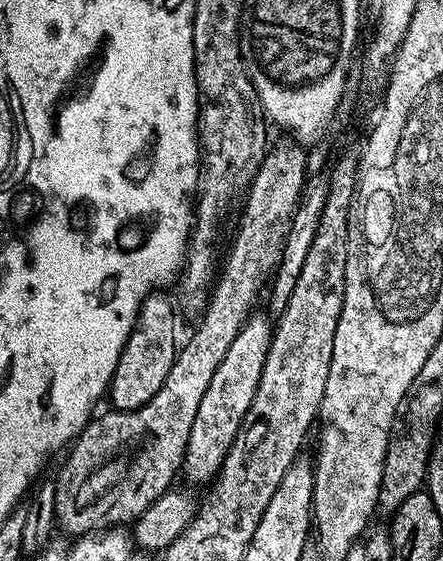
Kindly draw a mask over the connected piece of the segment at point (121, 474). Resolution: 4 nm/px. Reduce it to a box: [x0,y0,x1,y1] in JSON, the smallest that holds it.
[55,141,307,537]

